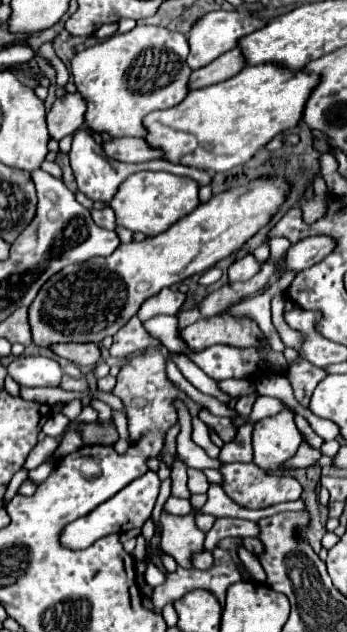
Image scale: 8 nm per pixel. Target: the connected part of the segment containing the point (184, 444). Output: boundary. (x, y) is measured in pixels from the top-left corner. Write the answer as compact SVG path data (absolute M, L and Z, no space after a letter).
M174 401L174 406L178 410L179 423L182 431L178 435L178 457L186 467L194 469L220 469L222 461L220 459L210 459L204 449L194 445L191 439L192 424L189 410L183 401Z

